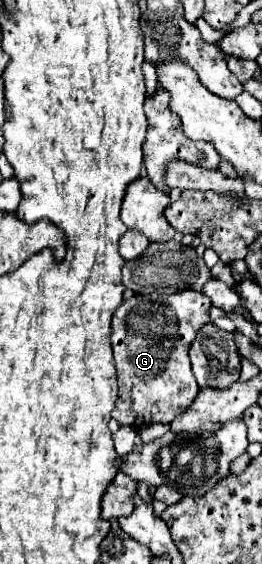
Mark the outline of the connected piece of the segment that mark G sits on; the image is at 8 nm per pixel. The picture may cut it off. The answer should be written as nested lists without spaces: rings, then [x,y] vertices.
[[[181,289],[171,295],[151,293],[151,295],[135,295],[117,307],[113,315],[113,331],[111,331],[111,343],[113,343],[113,355],[117,365],[117,379],[119,379],[119,397],[117,405],[111,413],[113,419],[117,419],[121,425],[131,427],[143,427],[149,423],[171,423],[177,415],[181,415],[197,397],[197,381],[193,379],[191,363],[189,363],[189,347],[197,335],[197,331],[207,325],[209,319],[211,301],[207,295]]]

